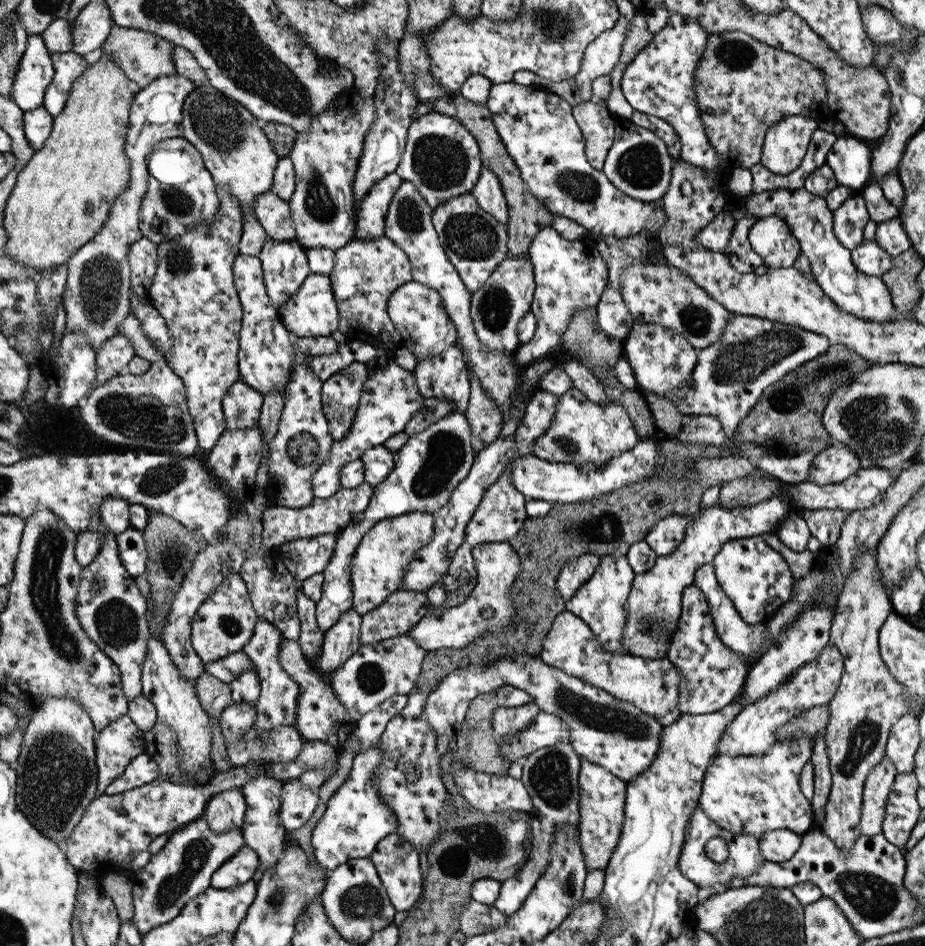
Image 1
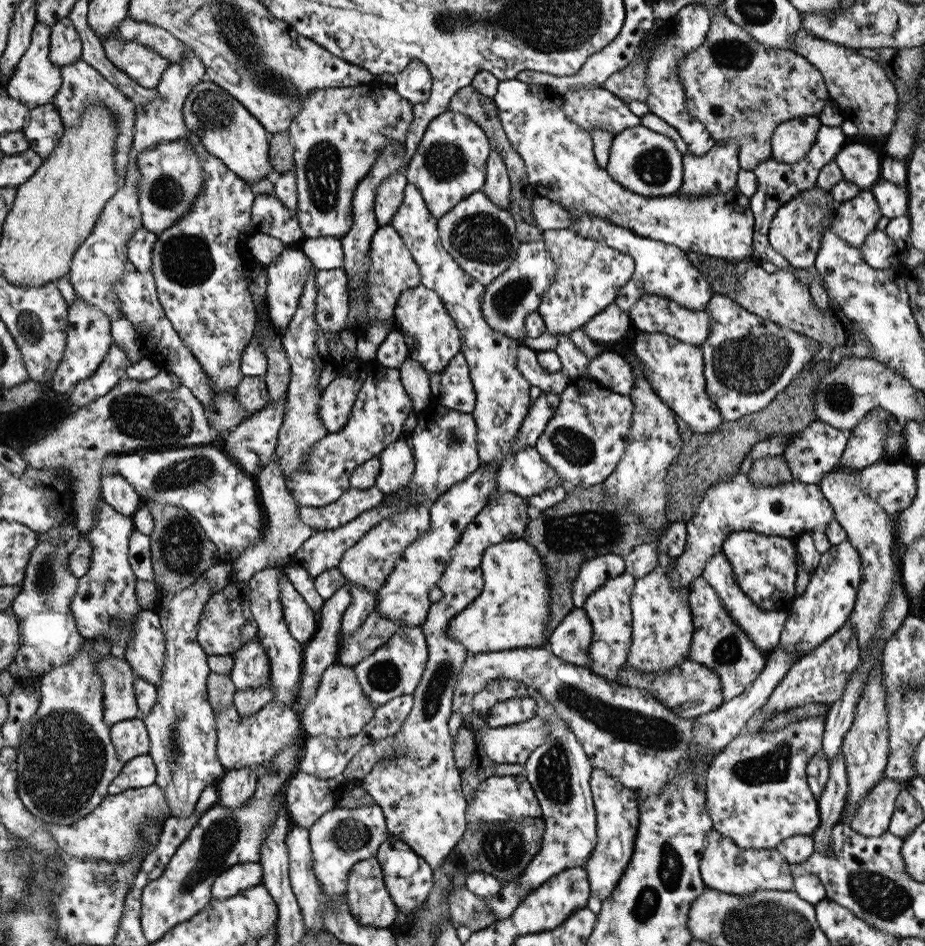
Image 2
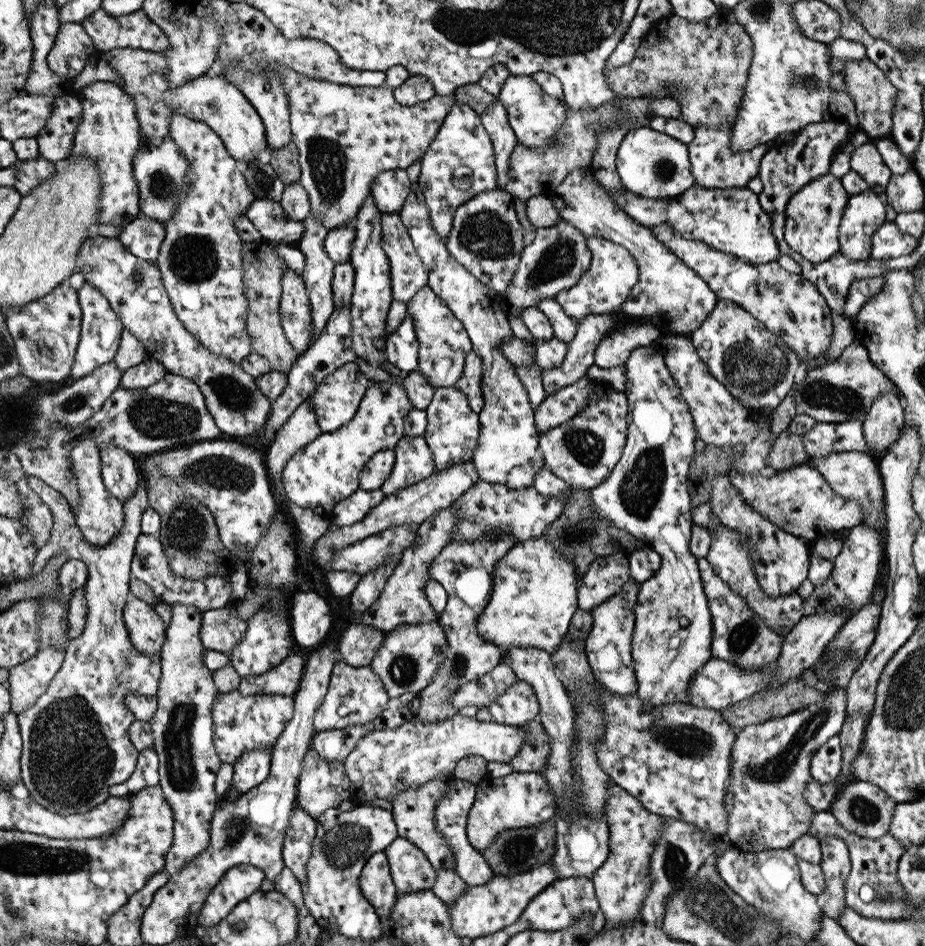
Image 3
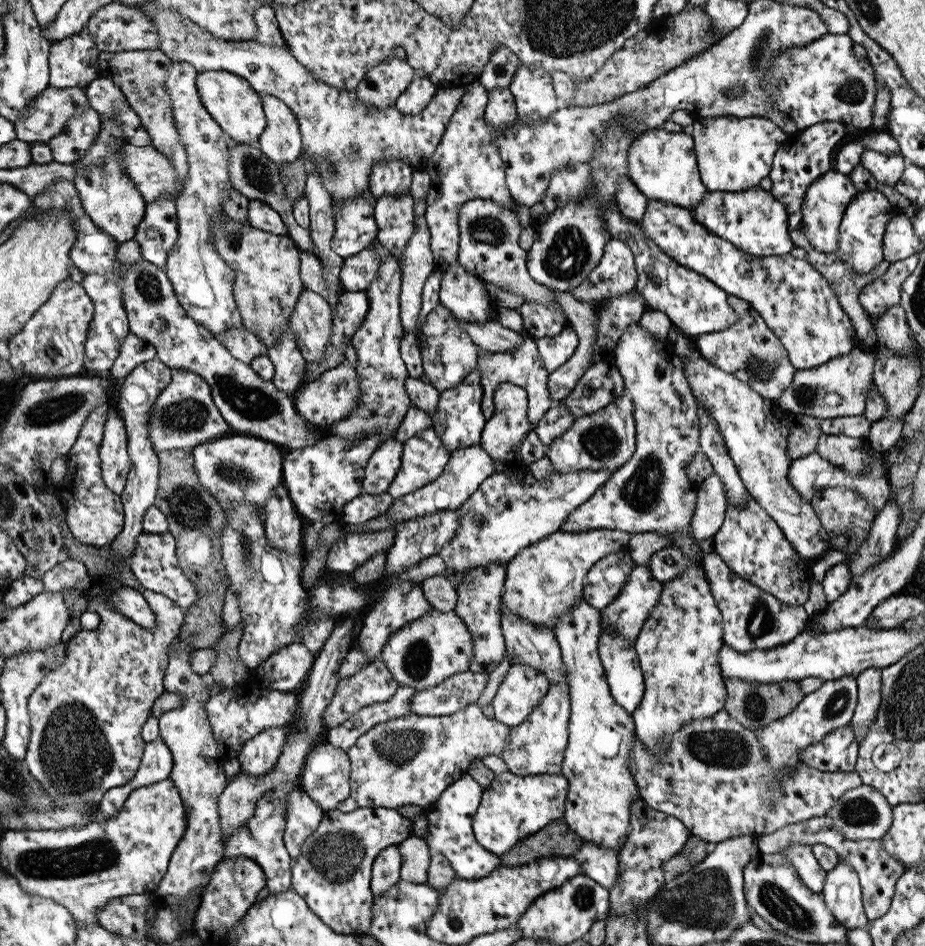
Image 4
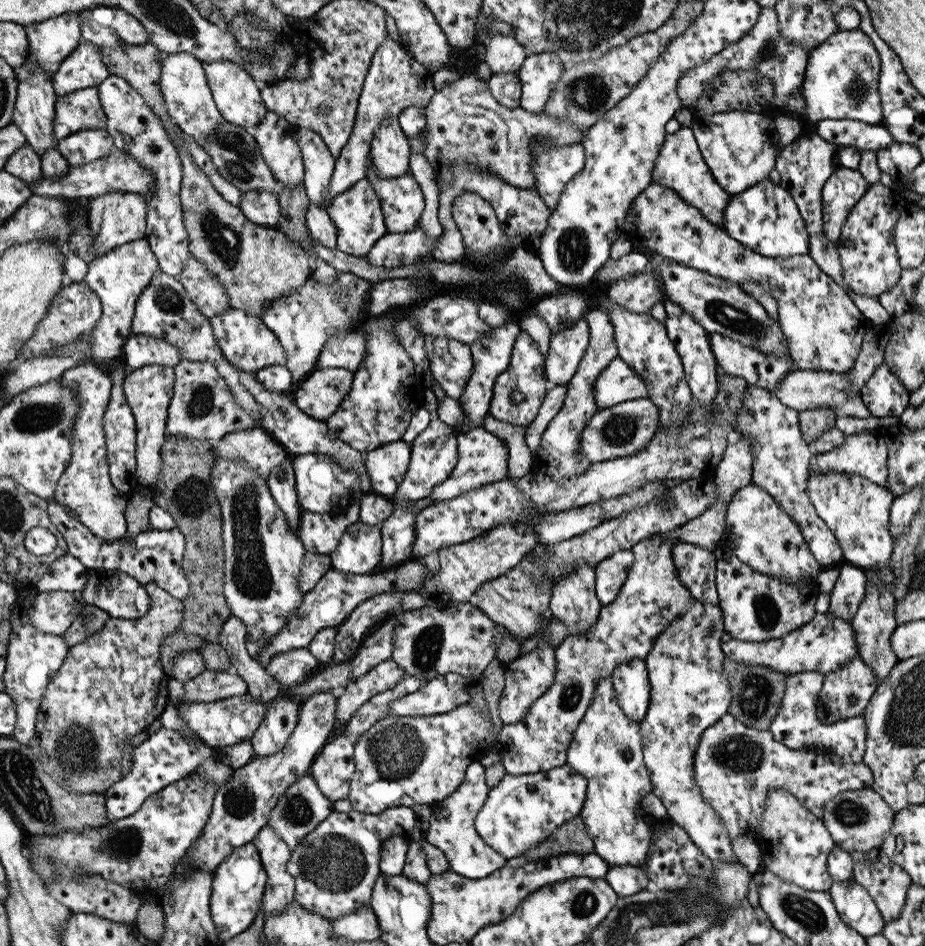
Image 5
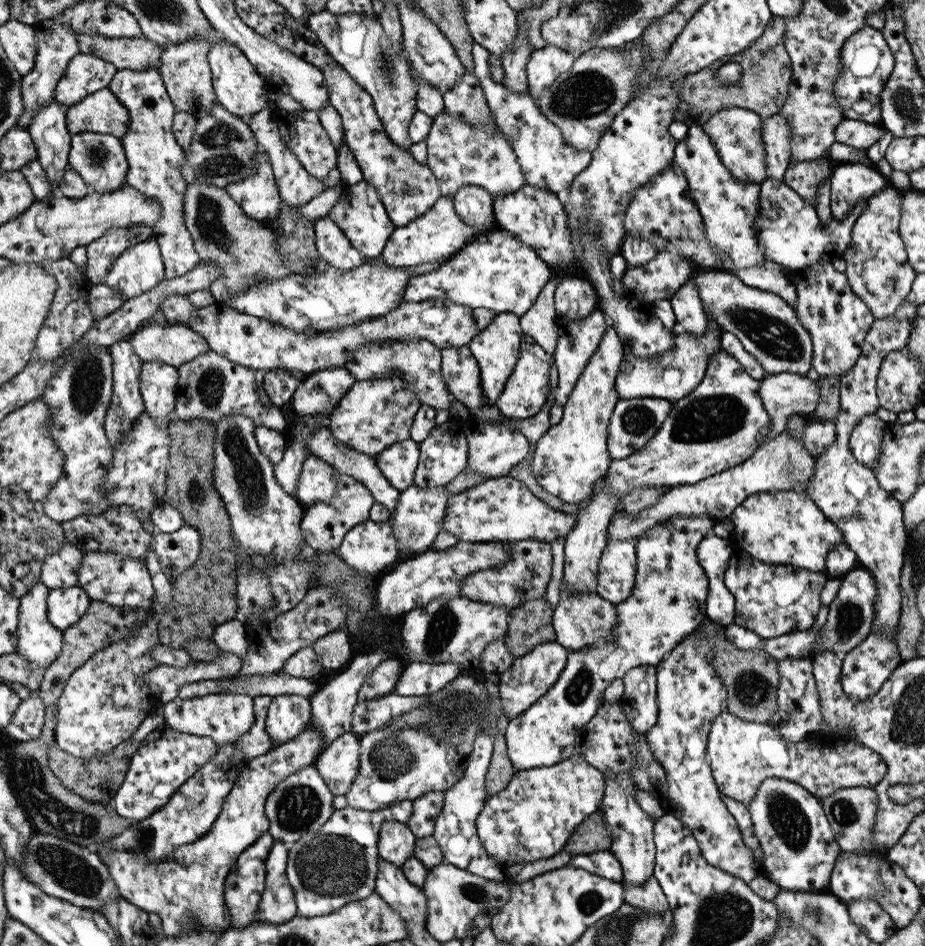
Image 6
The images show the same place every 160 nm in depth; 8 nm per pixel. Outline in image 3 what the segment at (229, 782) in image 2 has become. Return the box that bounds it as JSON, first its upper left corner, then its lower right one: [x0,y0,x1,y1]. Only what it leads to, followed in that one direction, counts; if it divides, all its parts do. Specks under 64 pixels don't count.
[232,748,271,793]

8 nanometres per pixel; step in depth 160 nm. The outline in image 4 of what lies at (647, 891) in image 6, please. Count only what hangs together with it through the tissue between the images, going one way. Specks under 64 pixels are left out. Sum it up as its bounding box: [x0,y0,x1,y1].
[572,841,619,888]

